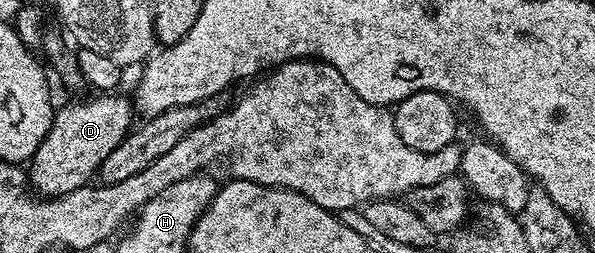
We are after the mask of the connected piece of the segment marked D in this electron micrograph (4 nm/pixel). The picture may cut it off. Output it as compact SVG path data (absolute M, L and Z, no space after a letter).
M92 96L89 102L72 102L55 111L52 127L41 140L30 159L30 186L44 198L61 198L89 185L99 171L102 160L110 156L118 144L133 129L134 106L131 101L116 96Z

